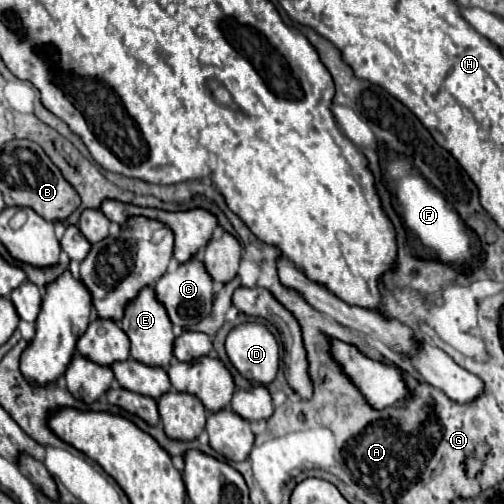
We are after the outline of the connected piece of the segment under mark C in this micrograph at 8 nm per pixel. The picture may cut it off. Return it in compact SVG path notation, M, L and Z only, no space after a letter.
M191 258L189 262L179 264L177 270L173 270L173 272L165 272L155 282L155 292L157 292L157 298L163 302L171 322L181 328L195 326L205 316L209 316L209 312L213 308L213 278L209 278L203 262L197 258Z

